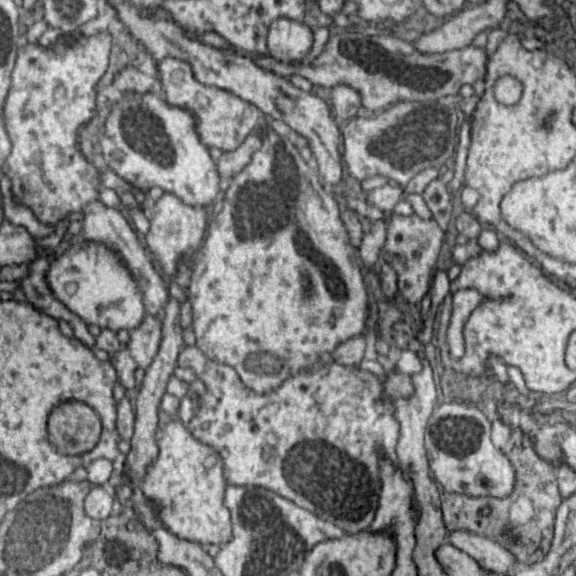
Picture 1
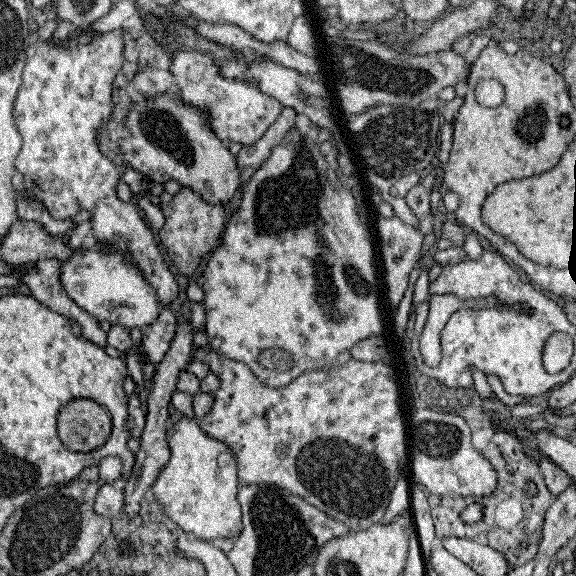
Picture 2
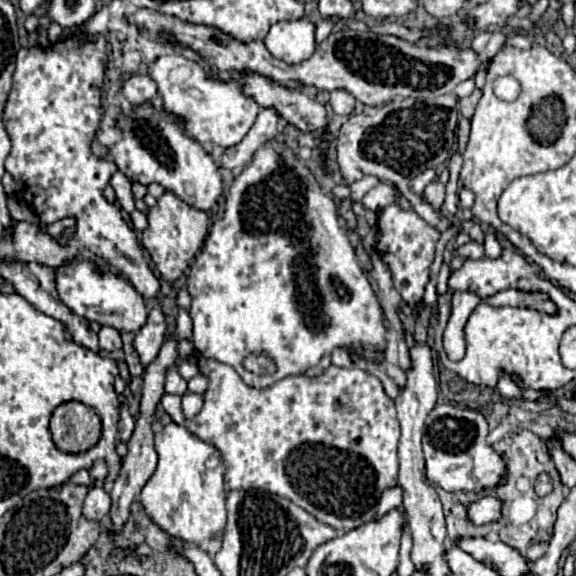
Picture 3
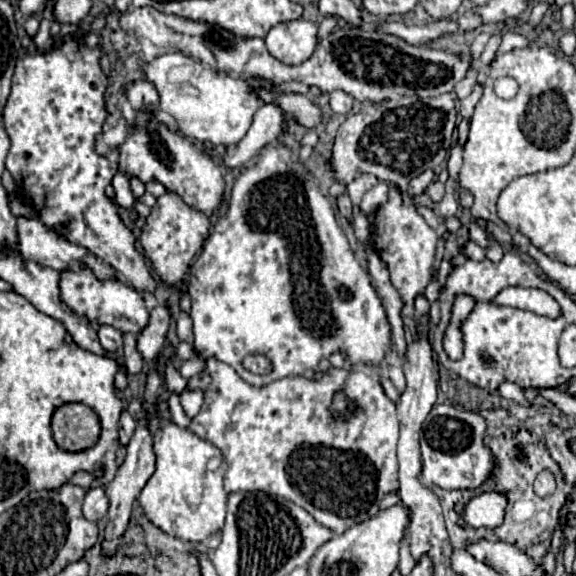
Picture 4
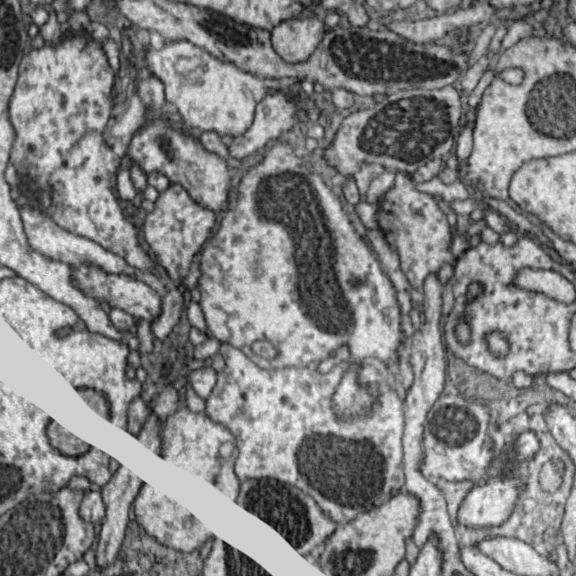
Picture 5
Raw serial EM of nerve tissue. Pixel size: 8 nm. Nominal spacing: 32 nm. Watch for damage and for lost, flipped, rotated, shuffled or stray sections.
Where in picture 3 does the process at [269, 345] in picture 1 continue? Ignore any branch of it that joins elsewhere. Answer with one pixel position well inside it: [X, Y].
[245, 287]

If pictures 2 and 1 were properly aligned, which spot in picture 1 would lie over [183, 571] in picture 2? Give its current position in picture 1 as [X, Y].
[170, 574]

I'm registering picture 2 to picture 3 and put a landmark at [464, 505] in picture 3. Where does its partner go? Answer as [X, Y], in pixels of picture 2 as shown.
[452, 508]

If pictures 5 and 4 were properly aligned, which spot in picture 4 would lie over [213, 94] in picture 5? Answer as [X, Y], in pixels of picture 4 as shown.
[207, 102]

